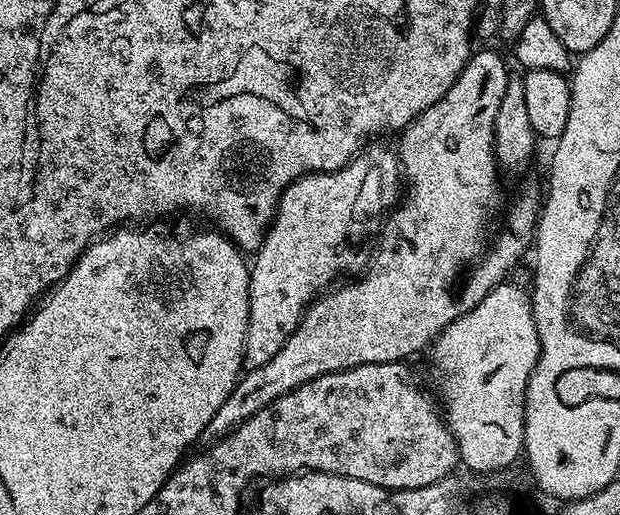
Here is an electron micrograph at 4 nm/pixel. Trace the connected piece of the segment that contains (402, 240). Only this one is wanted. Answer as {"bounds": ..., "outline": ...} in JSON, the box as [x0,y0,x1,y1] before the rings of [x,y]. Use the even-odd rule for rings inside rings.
{"bounds":[199,49,542,444],"outline":[[[477,49],[472,57],[469,58],[468,64],[458,76],[458,80],[454,80],[454,84],[446,92],[446,96],[442,100],[438,100],[430,108],[426,108],[409,126],[404,127],[399,135],[399,138],[401,138],[400,150],[398,149],[398,166],[399,169],[404,169],[404,174],[408,177],[408,195],[405,196],[404,203],[392,215],[390,215],[391,213],[387,215],[387,218],[389,217],[388,223],[385,224],[384,231],[380,234],[380,247],[377,248],[376,255],[372,258],[372,267],[357,282],[352,282],[349,286],[337,285],[335,288],[329,289],[323,296],[317,297],[305,310],[304,318],[298,324],[298,328],[294,328],[294,332],[288,337],[286,344],[282,344],[282,348],[278,348],[278,352],[274,352],[274,356],[270,356],[270,360],[266,360],[266,364],[254,366],[243,371],[242,376],[237,378],[236,386],[230,392],[230,396],[226,396],[226,400],[222,400],[222,408],[218,408],[218,412],[214,412],[214,416],[210,416],[210,424],[206,424],[206,428],[200,433],[199,441],[201,443],[211,444],[217,442],[220,438],[224,438],[235,426],[240,426],[250,416],[254,416],[254,412],[258,412],[262,408],[269,406],[274,400],[278,400],[278,396],[297,390],[299,386],[314,380],[318,376],[338,372],[339,370],[349,370],[362,364],[404,362],[408,360],[411,354],[416,354],[422,349],[425,351],[448,325],[454,320],[458,320],[458,316],[470,312],[470,308],[474,308],[474,304],[481,302],[495,286],[500,285],[511,275],[512,270],[523,259],[520,257],[523,256],[524,249],[527,246],[529,249],[533,245],[536,223],[540,217],[542,194],[541,191],[539,194],[534,187],[528,186],[513,200],[512,207],[508,210],[508,227],[497,236],[496,243],[484,254],[484,229],[488,226],[488,209],[491,208],[492,201],[496,198],[496,174],[498,175],[496,153],[494,152],[494,116],[498,116],[498,104],[502,104],[502,96],[506,96],[506,84],[509,77],[508,66],[504,63],[504,58],[498,51]],[[467,266],[472,267],[469,268],[468,275],[465,276],[460,290],[456,290],[456,285],[459,284],[460,277],[463,276],[464,269]]]}

